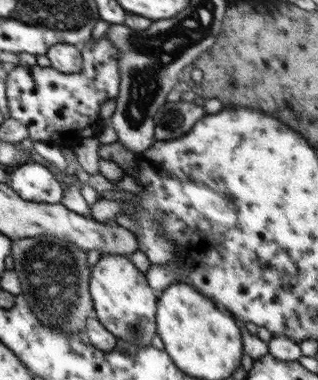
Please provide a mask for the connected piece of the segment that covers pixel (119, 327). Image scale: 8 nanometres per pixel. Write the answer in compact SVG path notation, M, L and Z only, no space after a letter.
M101 255L90 272L90 294L98 320L119 340L150 346L157 334L157 293L150 288L146 274L140 272L128 256Z

